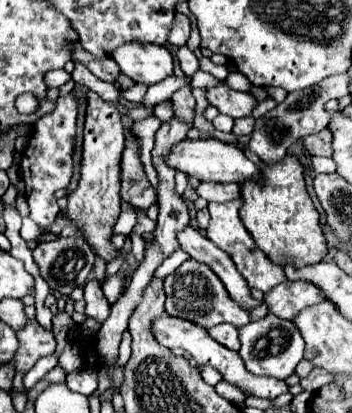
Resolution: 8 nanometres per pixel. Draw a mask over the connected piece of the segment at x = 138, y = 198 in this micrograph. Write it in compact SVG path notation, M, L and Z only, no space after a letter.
M125 127L125 133L127 139L125 139L125 151L121 159L121 199L127 205L149 209L155 203L155 189L149 183L141 161L139 139L131 131L131 127Z

